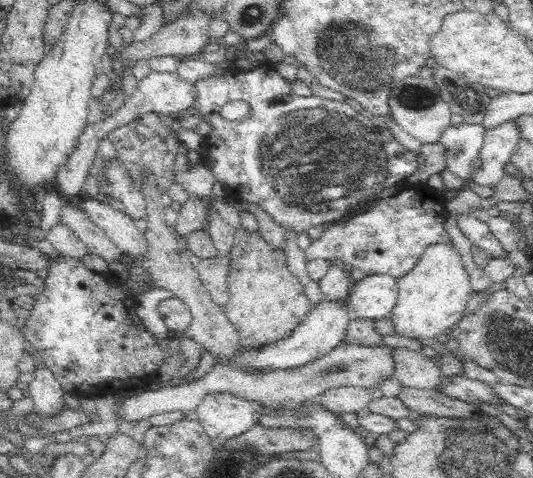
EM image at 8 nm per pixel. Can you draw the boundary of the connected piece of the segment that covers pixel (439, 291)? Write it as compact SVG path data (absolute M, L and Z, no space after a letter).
M428 245L419 260L410 273L397 280L397 301L388 318L394 322L398 335L408 339L442 337L462 318L466 304L476 292L466 267L463 267L462 257L453 245Z

